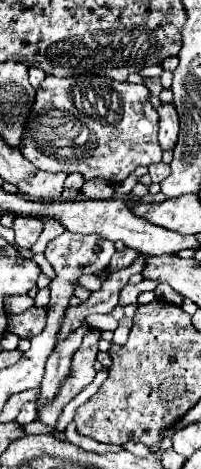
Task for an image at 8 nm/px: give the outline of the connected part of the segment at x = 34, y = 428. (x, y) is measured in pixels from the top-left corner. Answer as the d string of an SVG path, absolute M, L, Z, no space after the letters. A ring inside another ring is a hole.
M33 421L33 423L25 425L25 427L23 427L23 431L25 431L27 435L39 435L39 433L55 433L57 428L49 427L48 425L39 423L39 421Z

